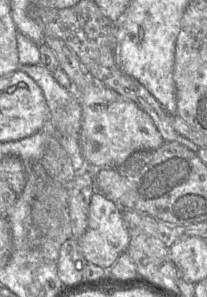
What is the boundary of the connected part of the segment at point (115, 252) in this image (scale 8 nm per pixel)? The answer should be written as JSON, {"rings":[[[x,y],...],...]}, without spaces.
{"rings":[[[95,191],[92,194],[87,229],[77,240],[79,249],[87,263],[97,265],[104,269],[111,269],[118,258],[127,251],[130,244],[130,235],[122,218],[122,209],[121,206],[117,206],[101,192]]]}

